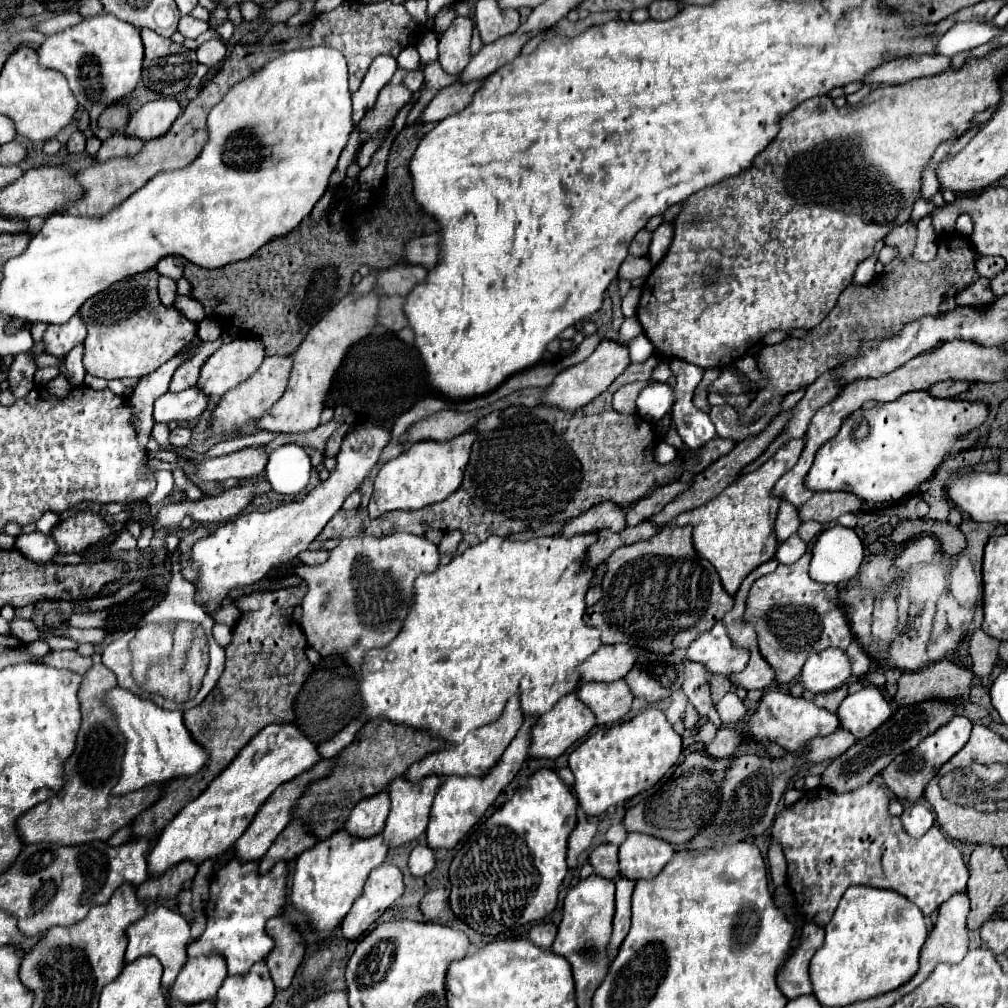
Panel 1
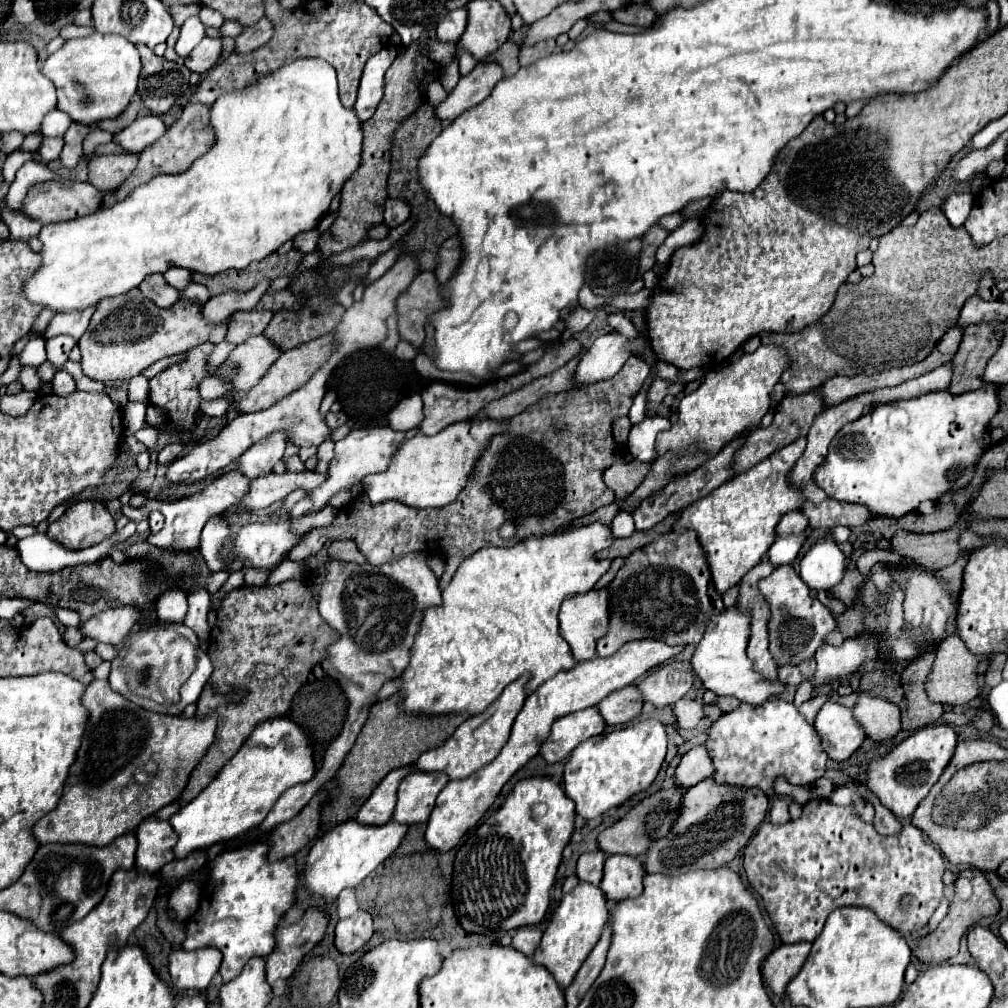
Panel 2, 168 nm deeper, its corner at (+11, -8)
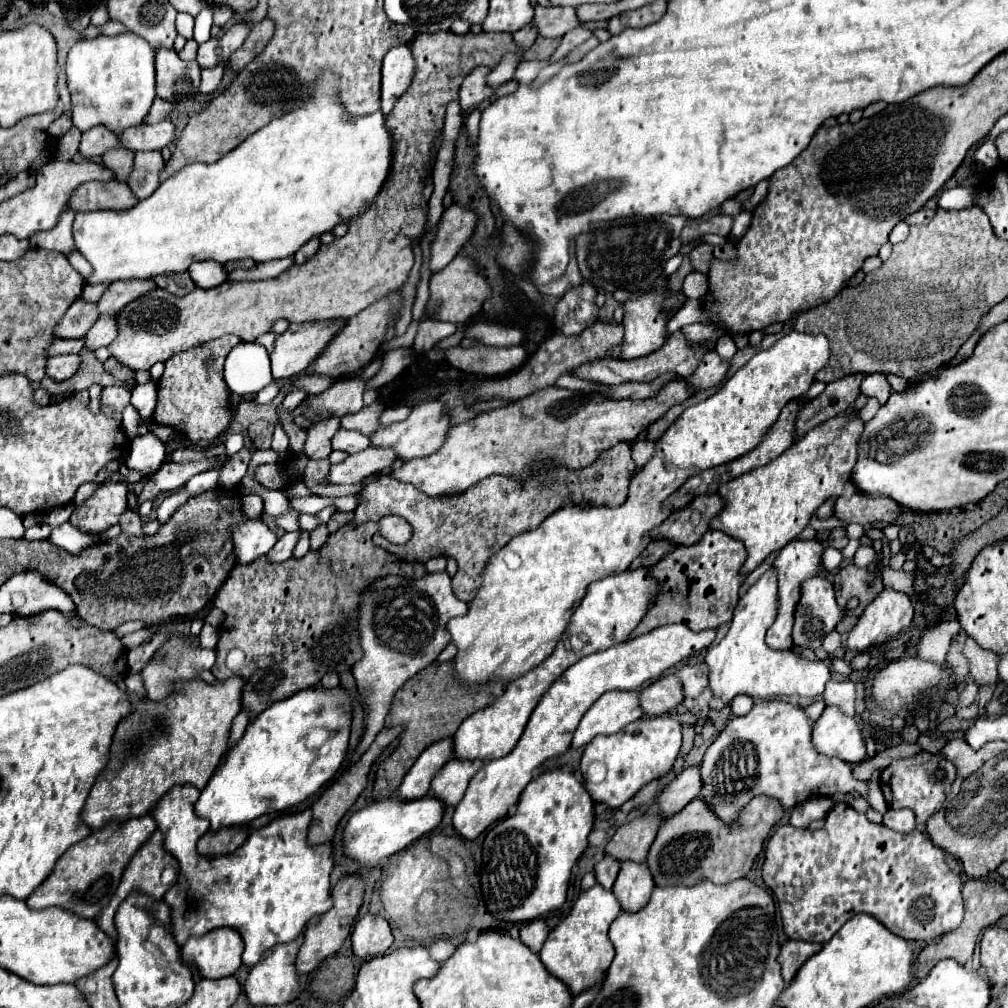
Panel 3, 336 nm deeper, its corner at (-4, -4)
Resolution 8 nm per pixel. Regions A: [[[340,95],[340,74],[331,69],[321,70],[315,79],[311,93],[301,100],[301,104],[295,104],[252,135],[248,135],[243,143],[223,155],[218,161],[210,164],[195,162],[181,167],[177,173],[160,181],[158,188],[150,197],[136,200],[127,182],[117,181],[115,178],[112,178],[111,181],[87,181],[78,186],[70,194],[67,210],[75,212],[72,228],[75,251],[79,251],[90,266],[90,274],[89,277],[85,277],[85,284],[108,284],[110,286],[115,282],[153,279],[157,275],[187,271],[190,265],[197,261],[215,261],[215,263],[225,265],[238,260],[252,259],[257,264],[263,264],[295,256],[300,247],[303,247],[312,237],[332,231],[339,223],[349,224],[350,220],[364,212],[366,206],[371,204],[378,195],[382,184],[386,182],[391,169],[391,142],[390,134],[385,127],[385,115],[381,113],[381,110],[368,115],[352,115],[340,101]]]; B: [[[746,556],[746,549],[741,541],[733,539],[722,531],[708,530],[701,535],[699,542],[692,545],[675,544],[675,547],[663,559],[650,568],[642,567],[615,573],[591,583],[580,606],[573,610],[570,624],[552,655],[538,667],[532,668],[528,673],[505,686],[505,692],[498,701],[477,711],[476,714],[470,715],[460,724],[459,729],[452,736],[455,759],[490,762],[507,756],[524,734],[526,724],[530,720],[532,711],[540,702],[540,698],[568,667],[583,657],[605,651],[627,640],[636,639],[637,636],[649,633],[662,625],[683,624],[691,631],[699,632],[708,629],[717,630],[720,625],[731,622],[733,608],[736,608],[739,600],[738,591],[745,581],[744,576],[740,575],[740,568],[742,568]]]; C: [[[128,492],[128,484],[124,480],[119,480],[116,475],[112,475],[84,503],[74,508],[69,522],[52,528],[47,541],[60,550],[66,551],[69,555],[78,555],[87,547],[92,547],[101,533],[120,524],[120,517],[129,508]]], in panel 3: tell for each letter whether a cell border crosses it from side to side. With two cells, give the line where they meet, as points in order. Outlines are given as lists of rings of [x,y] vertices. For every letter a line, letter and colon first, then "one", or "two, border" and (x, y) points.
A: two, border (137, 200), (130, 208), (97, 209), (75, 213)
B: two, border (648, 568), (647, 571), (656, 580), (658, 588), (644, 614), (629, 633), (628, 639)
C: two, border (69, 521), (84, 533), (97, 537)

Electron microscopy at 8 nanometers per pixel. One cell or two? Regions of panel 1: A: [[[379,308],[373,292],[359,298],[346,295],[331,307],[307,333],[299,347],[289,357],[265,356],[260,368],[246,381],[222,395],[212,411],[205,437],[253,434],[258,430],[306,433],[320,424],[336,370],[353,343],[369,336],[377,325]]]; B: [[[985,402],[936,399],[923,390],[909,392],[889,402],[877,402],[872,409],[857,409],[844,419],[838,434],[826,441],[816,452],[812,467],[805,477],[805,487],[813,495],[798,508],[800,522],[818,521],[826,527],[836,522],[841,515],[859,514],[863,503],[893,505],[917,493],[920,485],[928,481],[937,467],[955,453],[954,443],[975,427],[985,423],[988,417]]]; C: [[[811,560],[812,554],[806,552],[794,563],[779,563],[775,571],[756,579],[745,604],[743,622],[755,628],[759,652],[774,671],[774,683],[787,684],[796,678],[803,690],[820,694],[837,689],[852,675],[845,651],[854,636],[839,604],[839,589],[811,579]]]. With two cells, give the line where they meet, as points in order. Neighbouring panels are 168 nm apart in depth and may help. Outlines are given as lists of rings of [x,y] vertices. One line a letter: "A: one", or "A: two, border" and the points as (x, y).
A: two, border (291, 356), (291, 366), (283, 393), (271, 406), (271, 409), (259, 420), (259, 429)
B: two, border (813, 492), (845, 490), (856, 494), (863, 502)
C: two, border (844, 652), (833, 647), (812, 652), (794, 677)

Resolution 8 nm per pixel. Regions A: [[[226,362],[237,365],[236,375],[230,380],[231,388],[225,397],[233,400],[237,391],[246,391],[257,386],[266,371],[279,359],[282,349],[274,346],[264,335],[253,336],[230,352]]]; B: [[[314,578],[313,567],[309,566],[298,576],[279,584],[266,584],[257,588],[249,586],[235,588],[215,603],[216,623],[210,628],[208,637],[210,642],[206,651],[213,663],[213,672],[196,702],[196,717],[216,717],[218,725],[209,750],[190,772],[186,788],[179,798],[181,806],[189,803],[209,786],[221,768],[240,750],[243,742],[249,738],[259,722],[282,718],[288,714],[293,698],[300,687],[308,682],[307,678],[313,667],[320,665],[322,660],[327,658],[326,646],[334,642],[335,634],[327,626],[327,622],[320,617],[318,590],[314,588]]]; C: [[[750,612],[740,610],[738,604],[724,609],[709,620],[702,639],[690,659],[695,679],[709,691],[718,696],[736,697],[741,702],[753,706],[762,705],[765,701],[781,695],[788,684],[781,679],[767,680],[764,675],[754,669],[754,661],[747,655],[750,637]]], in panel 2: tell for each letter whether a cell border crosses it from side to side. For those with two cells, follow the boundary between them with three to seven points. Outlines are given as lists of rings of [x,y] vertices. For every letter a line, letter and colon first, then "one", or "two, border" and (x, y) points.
A: one
B: one
C: one

